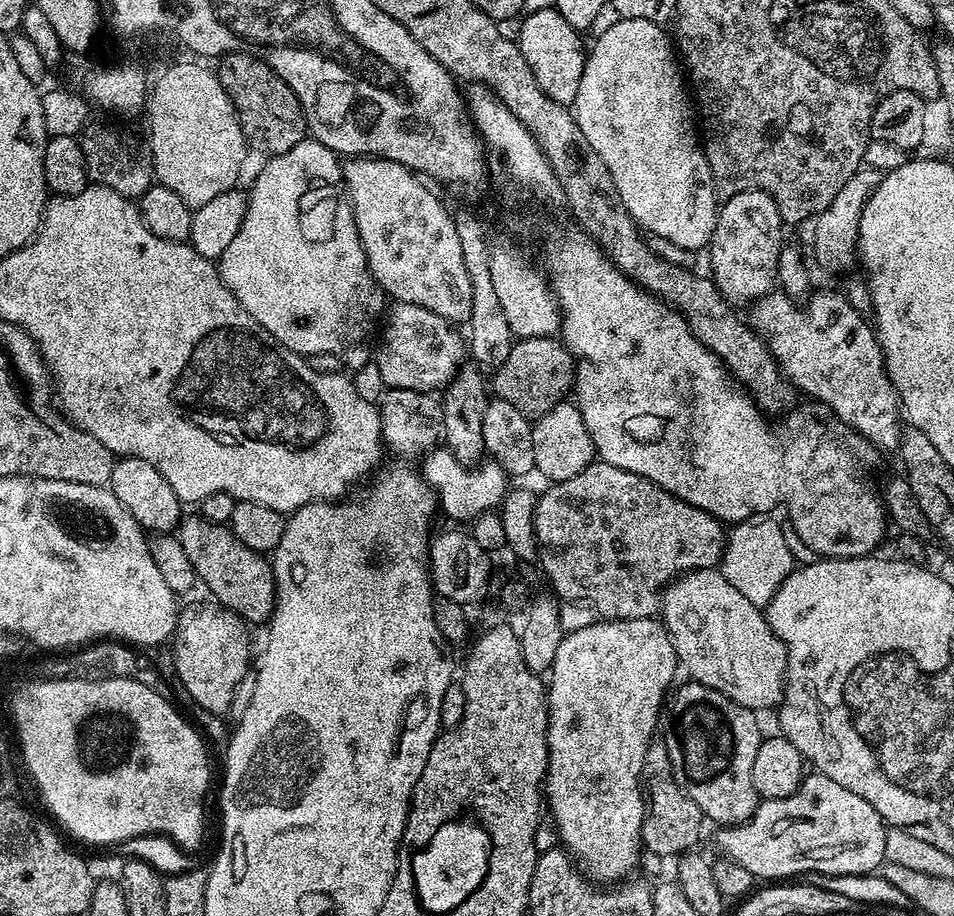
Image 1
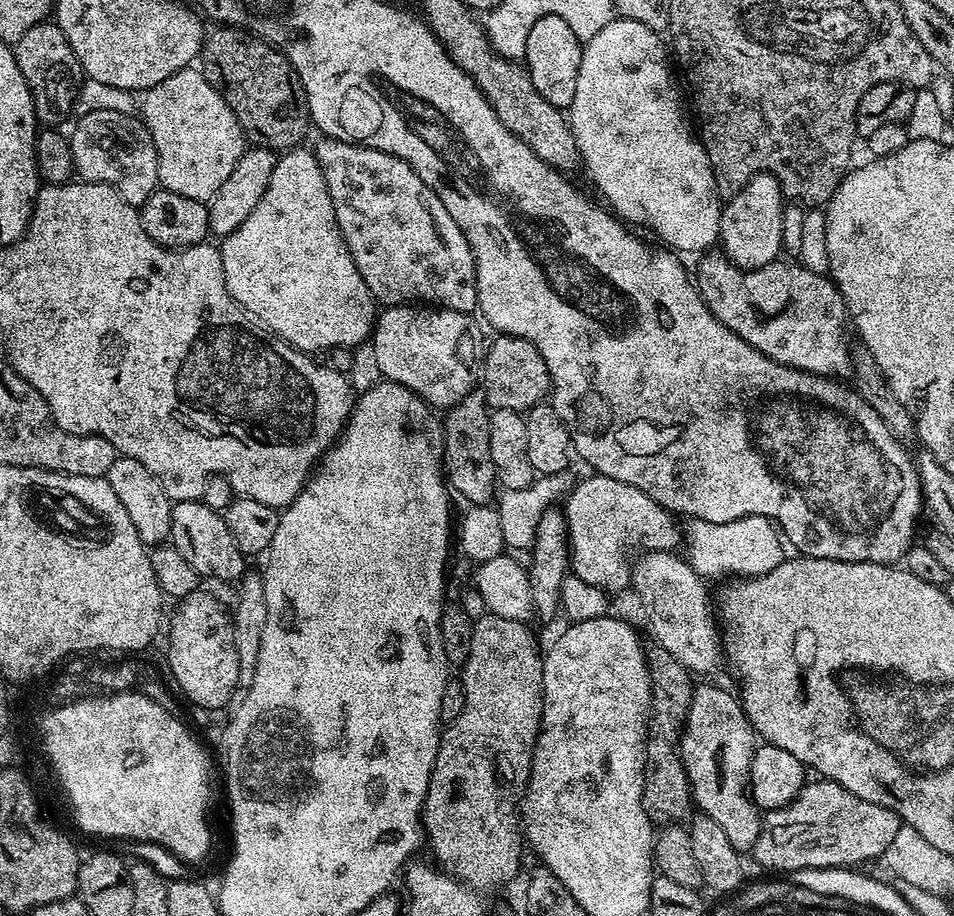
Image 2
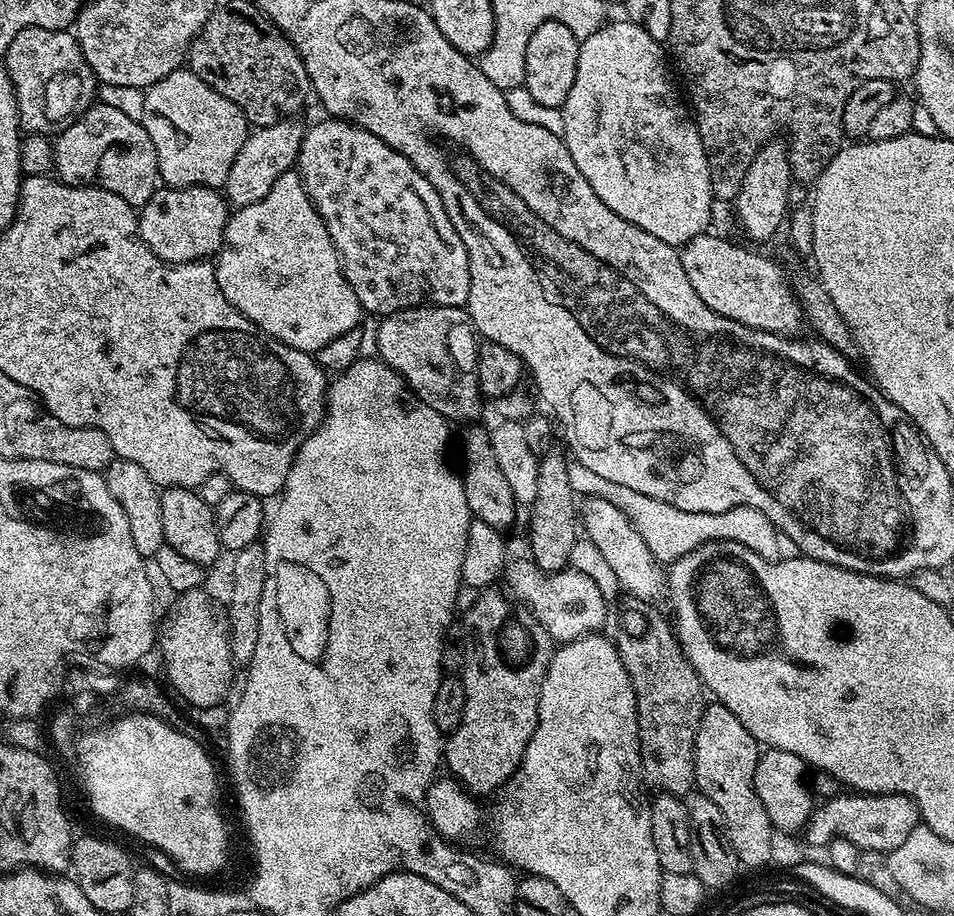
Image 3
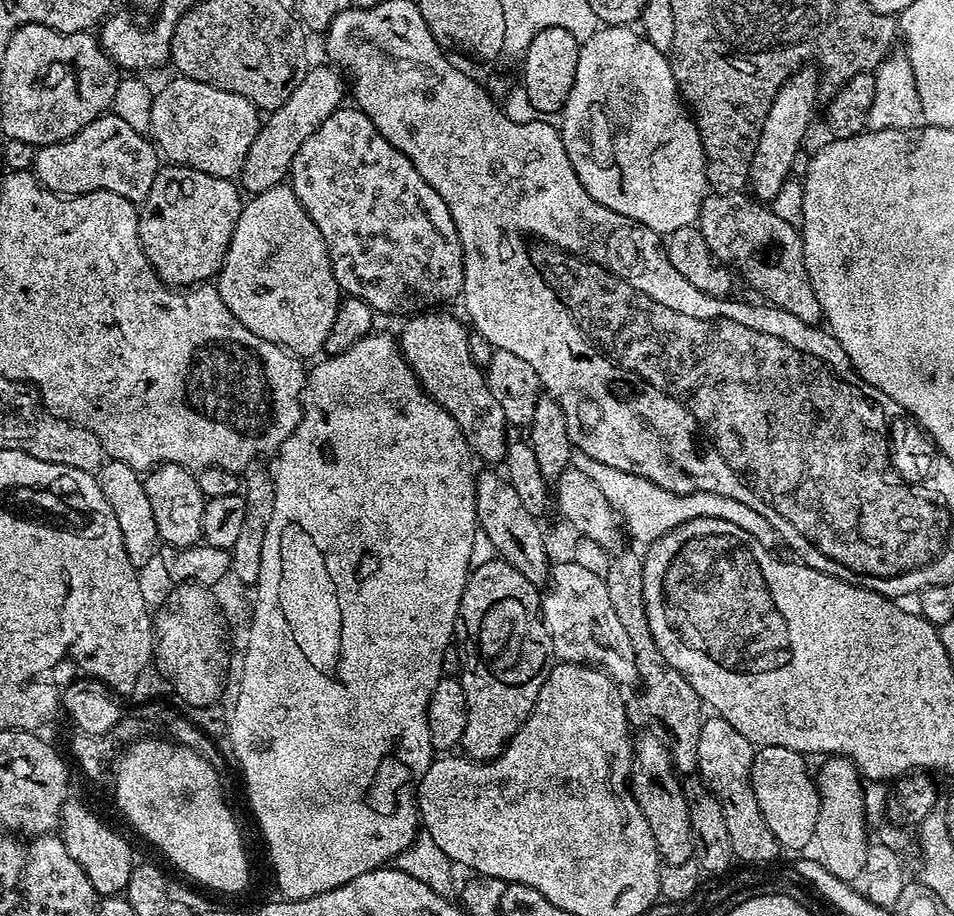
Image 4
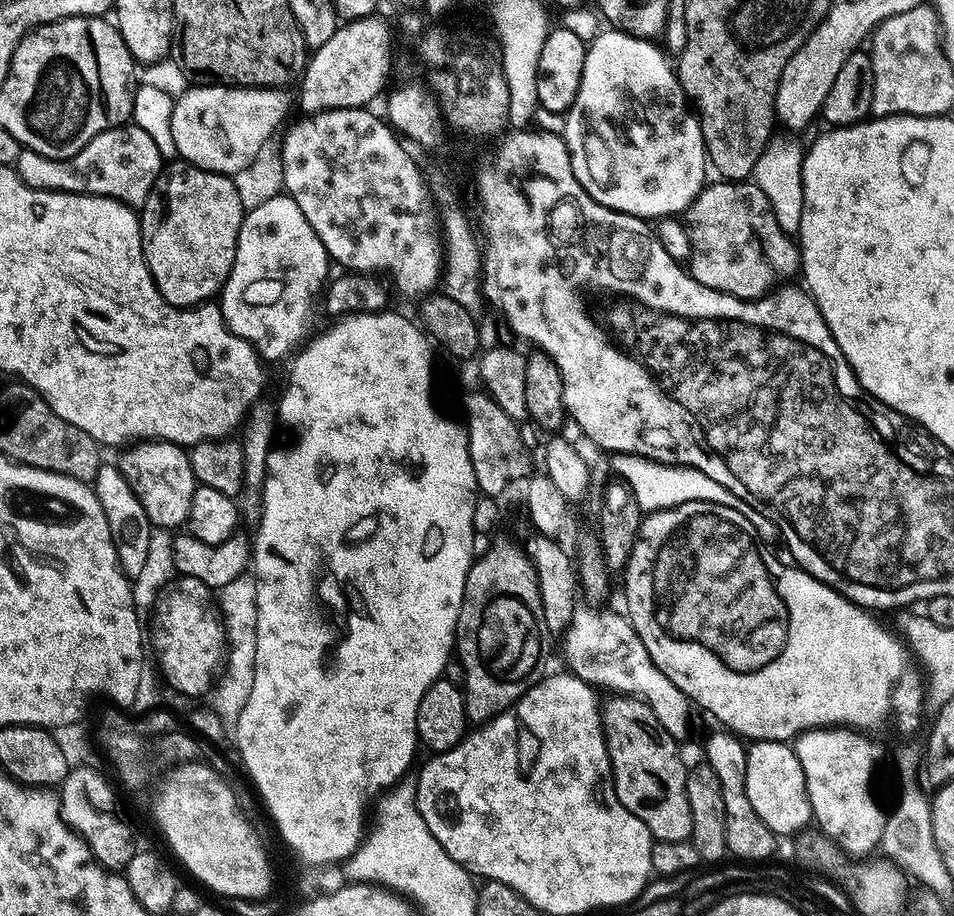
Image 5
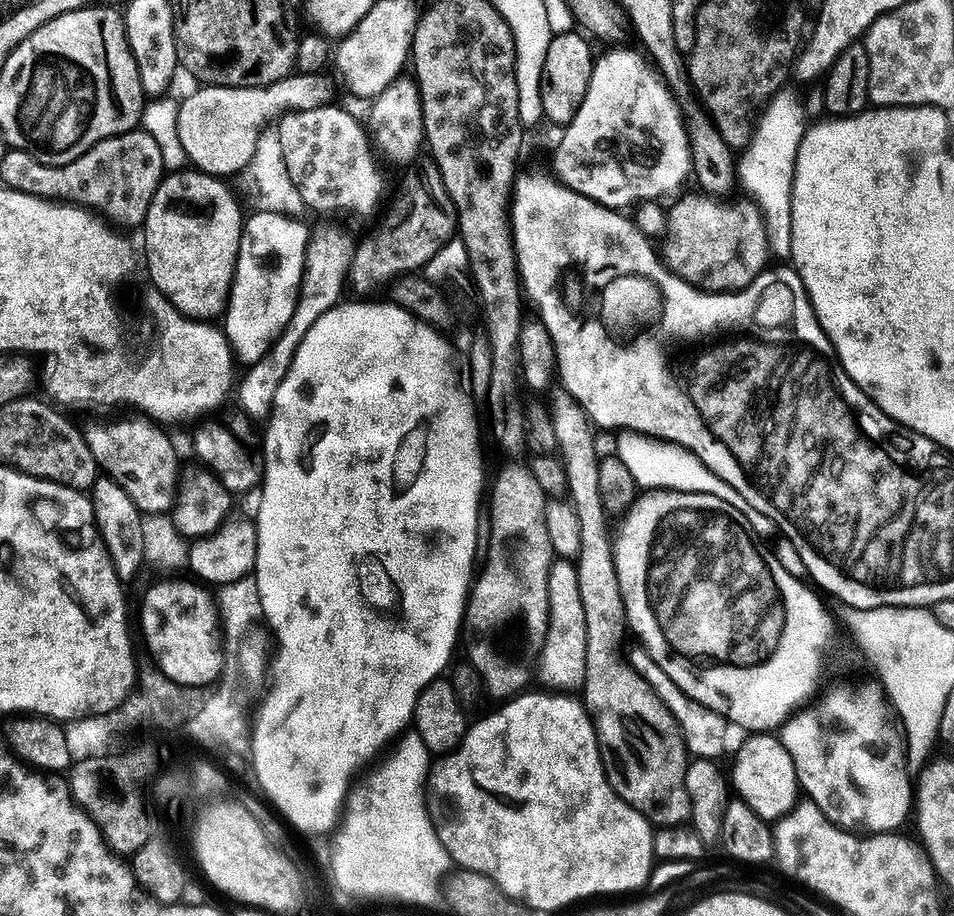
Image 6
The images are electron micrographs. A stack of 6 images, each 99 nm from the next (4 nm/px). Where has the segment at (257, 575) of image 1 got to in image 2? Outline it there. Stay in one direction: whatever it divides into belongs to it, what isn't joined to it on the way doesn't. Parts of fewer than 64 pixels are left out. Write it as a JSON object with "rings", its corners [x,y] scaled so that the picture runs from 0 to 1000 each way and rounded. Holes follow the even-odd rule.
{"rings":[[[213,545],[187,546],[180,552],[180,597],[203,618],[209,629],[226,631],[238,635],[251,634],[258,623],[258,609],[249,600],[234,562],[214,550]]]}

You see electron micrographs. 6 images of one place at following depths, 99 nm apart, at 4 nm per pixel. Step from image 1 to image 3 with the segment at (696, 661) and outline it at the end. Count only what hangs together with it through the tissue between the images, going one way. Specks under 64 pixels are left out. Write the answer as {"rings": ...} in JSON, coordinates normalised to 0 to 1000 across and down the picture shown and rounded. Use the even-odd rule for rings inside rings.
{"rings":[[[613,540],[606,555],[606,568],[610,573],[611,584],[618,592],[623,592],[623,596],[627,596],[631,609],[635,609],[635,615],[643,620],[651,643],[655,647],[659,646],[657,648],[659,652],[688,657],[691,651],[693,654],[697,650],[697,617],[688,610],[681,596],[673,592],[673,583],[669,583],[660,566],[656,566],[656,561],[652,561],[652,557],[644,552],[644,548],[635,548],[635,544]]]}

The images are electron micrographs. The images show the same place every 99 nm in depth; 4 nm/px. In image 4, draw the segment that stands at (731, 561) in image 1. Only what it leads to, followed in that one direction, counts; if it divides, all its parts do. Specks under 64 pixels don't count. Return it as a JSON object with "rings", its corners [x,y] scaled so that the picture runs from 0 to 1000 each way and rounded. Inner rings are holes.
{"rings":[[[607,491],[601,492],[599,510],[610,513],[610,517],[614,517],[614,522],[618,522],[618,526],[625,527],[627,535],[631,535],[635,548],[639,548],[642,558],[652,569],[656,581],[656,575],[658,575],[659,583],[672,596],[682,594],[684,590],[715,570],[737,563],[761,566],[761,570],[769,570],[774,574],[778,574],[778,579],[782,579],[782,583],[795,587],[795,592],[799,592],[799,596],[806,599],[812,595],[811,592],[814,593],[816,586],[811,574],[807,574],[807,570],[803,570],[803,566],[799,561],[786,557],[786,552],[778,552],[778,548],[769,548],[769,544],[761,544],[757,539],[744,539],[743,537],[724,537],[716,541],[710,537],[696,535],[694,531],[690,531],[669,517],[656,517],[656,513],[646,513],[644,509],[635,509],[635,504],[623,504],[623,500],[618,500],[613,493]]]}

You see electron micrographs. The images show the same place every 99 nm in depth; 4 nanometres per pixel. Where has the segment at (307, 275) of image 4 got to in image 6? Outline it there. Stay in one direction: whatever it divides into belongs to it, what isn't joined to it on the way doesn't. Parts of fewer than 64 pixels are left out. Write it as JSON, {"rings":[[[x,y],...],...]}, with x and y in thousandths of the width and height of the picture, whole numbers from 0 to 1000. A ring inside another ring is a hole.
{"rings":[[[268,229],[265,233],[265,236],[261,235],[256,241],[256,250],[252,257],[252,272],[249,273],[249,282],[247,283],[247,298],[243,305],[243,317],[239,320],[239,331],[233,342],[233,350],[235,349],[233,361],[238,367],[240,376],[243,377],[246,390],[251,394],[252,392],[257,393],[256,397],[260,400],[270,395],[280,383],[284,382],[285,376],[300,360],[301,353],[304,352],[305,344],[308,343],[310,326],[313,325],[314,310],[319,306],[320,284],[325,263],[325,254],[323,255],[323,249],[318,245],[318,239],[283,230]]]}

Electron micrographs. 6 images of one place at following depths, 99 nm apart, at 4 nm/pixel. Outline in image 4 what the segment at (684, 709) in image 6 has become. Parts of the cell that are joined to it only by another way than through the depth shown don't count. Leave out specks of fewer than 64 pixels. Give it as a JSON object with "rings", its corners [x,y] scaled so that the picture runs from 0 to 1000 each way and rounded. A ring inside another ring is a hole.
{"rings":[[[597,609],[592,610],[592,616],[580,615],[568,646],[568,671],[584,722],[625,726],[651,749],[668,746],[665,705],[660,705],[648,670],[644,670],[644,662],[639,662],[639,647],[631,629],[606,618]]]}

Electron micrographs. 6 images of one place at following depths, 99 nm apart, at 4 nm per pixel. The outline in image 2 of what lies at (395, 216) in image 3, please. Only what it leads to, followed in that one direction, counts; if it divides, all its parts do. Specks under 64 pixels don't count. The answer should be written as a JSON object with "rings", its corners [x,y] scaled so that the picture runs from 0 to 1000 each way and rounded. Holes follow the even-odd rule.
{"rings":[[[335,151],[332,154],[332,157],[329,158],[331,176],[342,194],[342,205],[346,207],[346,221],[350,221],[352,246],[367,273],[367,277],[371,282],[371,290],[375,290],[375,299],[379,299],[379,308],[384,308],[384,312],[388,317],[390,324],[393,325],[395,333],[431,333],[435,330],[441,334],[456,334],[458,337],[490,343],[496,342],[500,337],[499,283],[495,279],[495,271],[491,267],[491,261],[484,255],[480,242],[476,242],[476,238],[472,238],[472,233],[468,229],[468,225],[463,225],[459,212],[455,212],[455,207],[451,207],[451,203],[447,203],[447,199],[442,199],[442,194],[438,194],[438,190],[434,190],[432,182],[426,177],[421,177],[421,172],[410,170],[400,164],[386,162],[382,157],[369,157],[365,153]]]}

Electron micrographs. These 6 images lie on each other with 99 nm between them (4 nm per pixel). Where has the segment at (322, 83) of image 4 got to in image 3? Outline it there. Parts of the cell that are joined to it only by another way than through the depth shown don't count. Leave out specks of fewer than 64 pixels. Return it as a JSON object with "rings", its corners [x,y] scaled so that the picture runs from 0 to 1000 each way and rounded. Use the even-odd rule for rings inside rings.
{"rings":[[[313,130],[292,131],[281,140],[268,140],[261,143],[258,155],[254,155],[254,164],[249,164],[249,172],[245,172],[245,181],[241,181],[241,190],[237,194],[233,210],[244,228],[266,225],[266,221],[275,221],[279,212],[283,212],[283,203],[296,194],[296,190],[310,183],[310,171],[314,169],[317,151],[321,143]]]}

